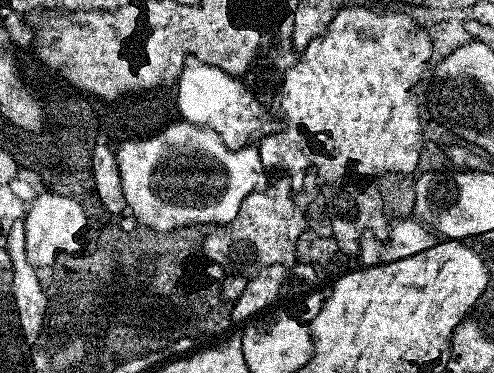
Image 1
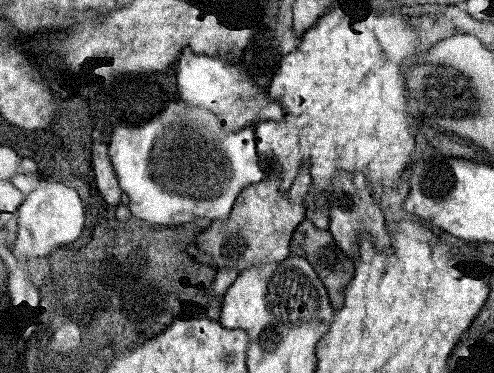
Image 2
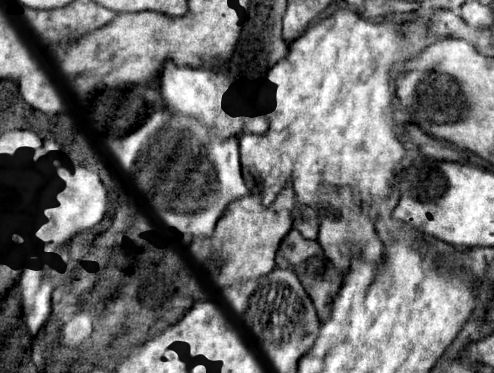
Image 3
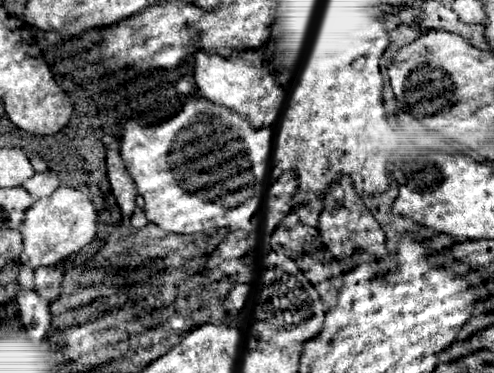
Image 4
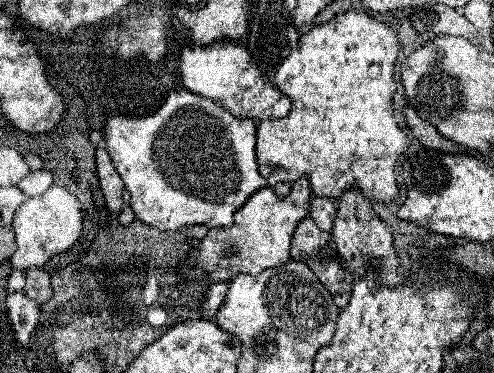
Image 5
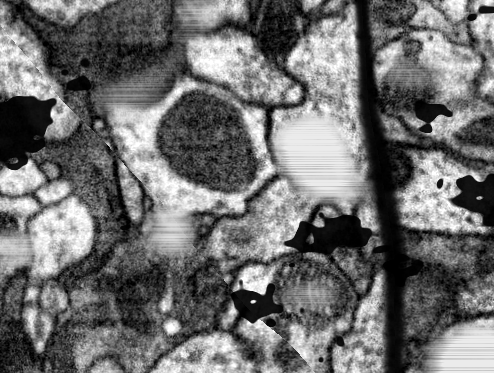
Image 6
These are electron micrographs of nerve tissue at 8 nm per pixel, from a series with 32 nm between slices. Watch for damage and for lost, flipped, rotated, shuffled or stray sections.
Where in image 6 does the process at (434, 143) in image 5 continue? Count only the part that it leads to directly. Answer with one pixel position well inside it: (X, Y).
(393, 131)

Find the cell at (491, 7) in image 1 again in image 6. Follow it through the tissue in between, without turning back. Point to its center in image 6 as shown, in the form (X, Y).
(456, 5)

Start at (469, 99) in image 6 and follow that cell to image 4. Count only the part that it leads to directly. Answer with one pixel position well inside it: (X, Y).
(451, 89)

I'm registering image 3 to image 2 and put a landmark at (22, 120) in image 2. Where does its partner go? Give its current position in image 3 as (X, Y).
(45, 102)

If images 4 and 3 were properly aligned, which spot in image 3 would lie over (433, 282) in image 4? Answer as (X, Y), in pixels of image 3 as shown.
(425, 294)

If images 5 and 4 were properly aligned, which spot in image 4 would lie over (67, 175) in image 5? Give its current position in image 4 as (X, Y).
(77, 178)

